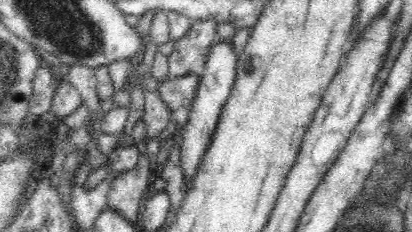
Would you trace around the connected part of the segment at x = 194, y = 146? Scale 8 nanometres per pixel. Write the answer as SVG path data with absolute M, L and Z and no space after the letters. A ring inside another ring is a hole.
M217 40L209 47L205 55L205 65L200 70L201 76L196 86L194 99L191 101L190 113L183 133L183 142L180 147L180 164L185 179L193 179L193 175L199 169L201 157L205 155L212 133L219 123L219 115L223 109L225 101L229 97L236 77L236 61L238 54L234 52L231 40Z

